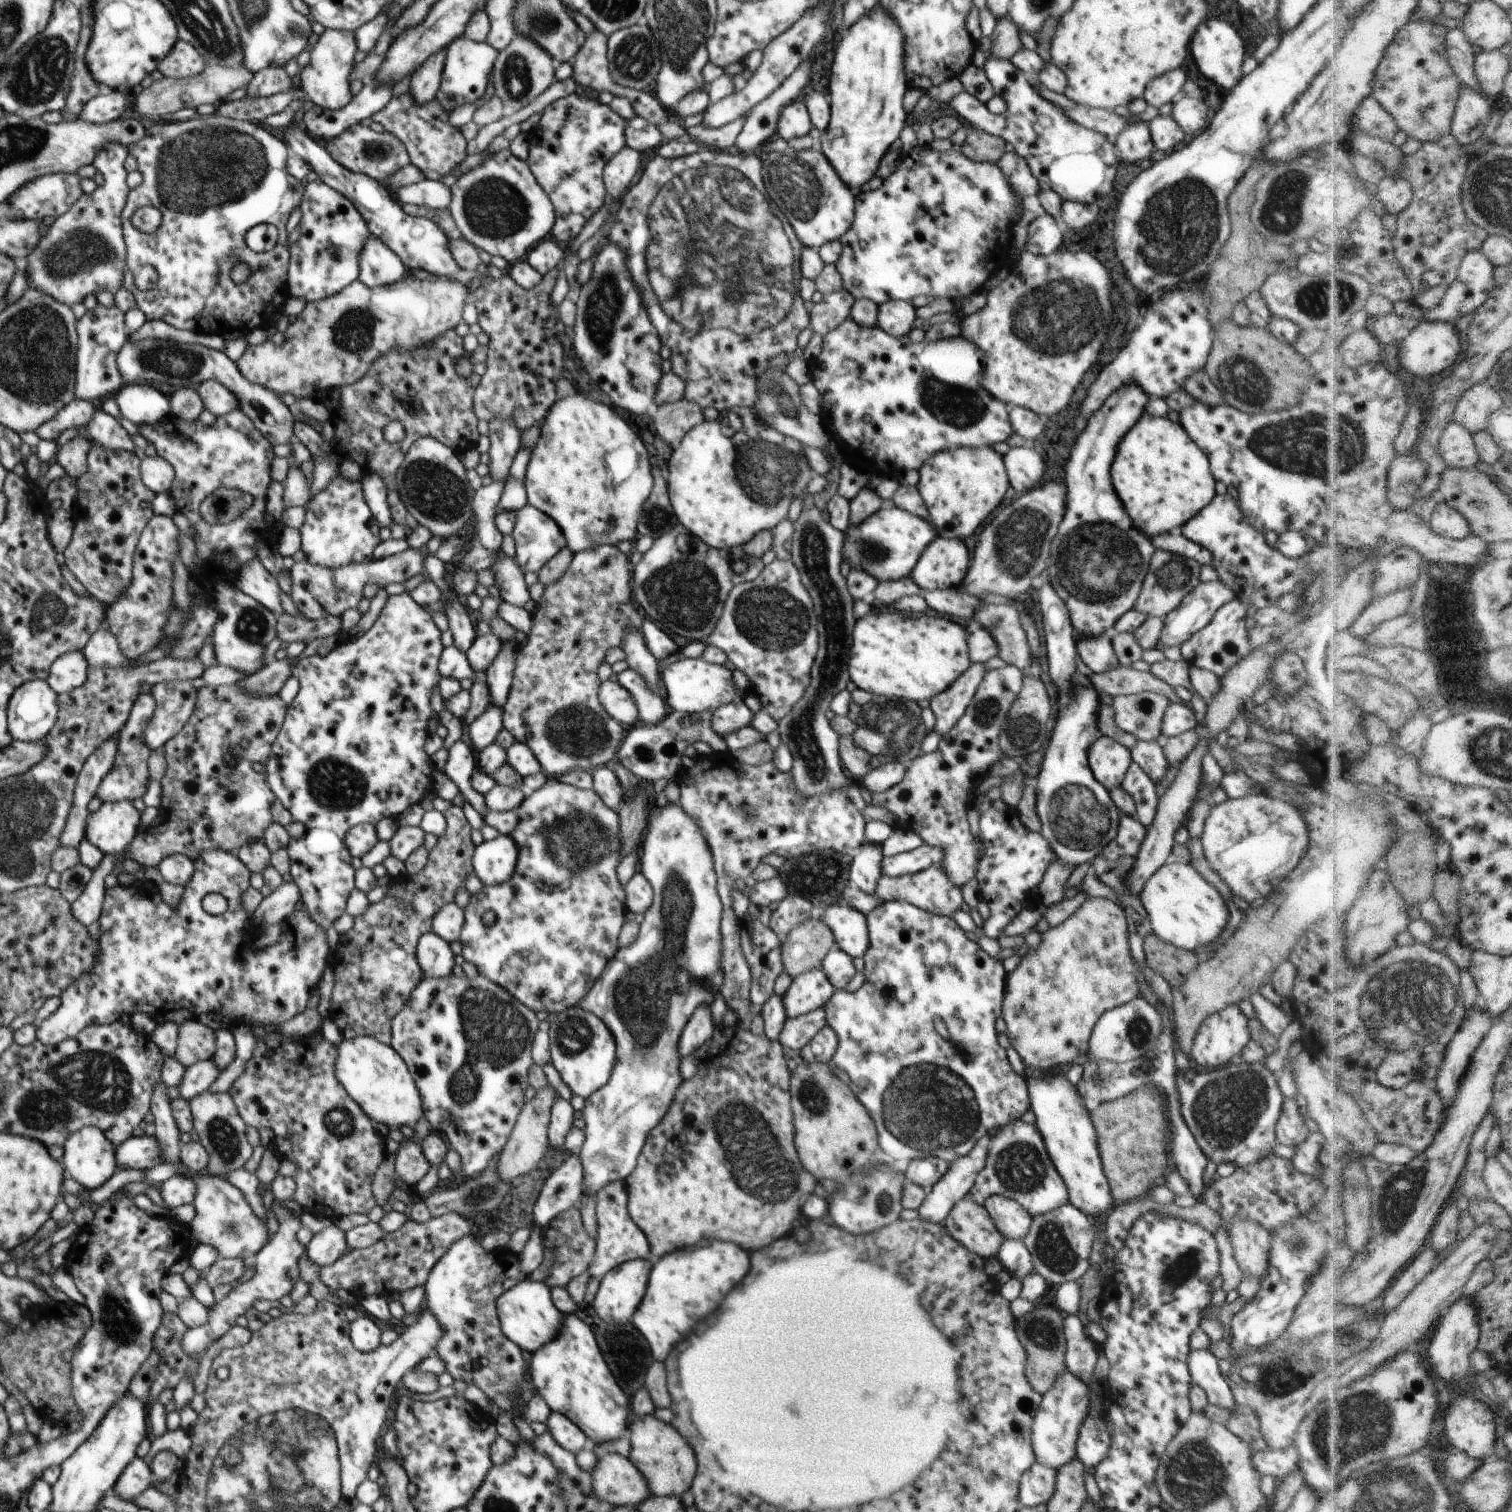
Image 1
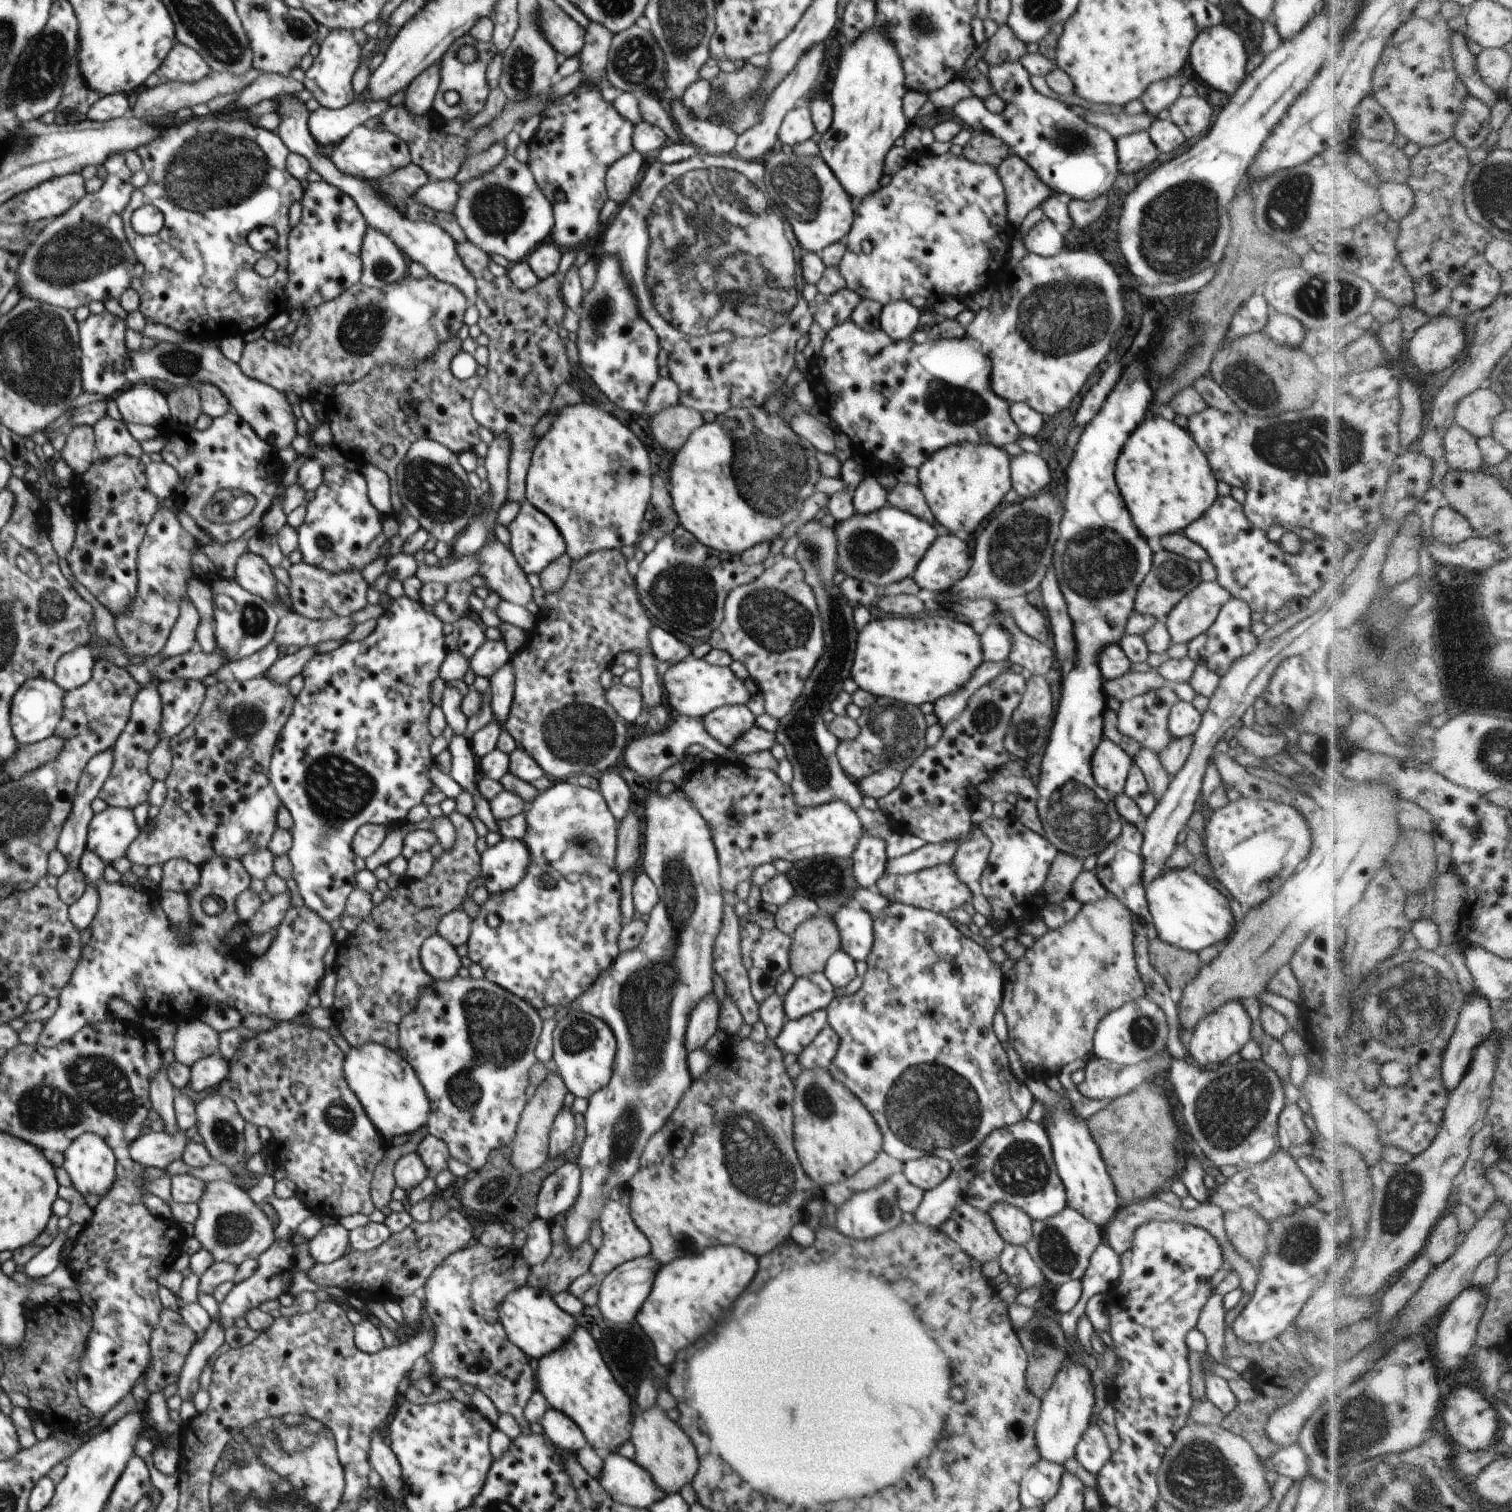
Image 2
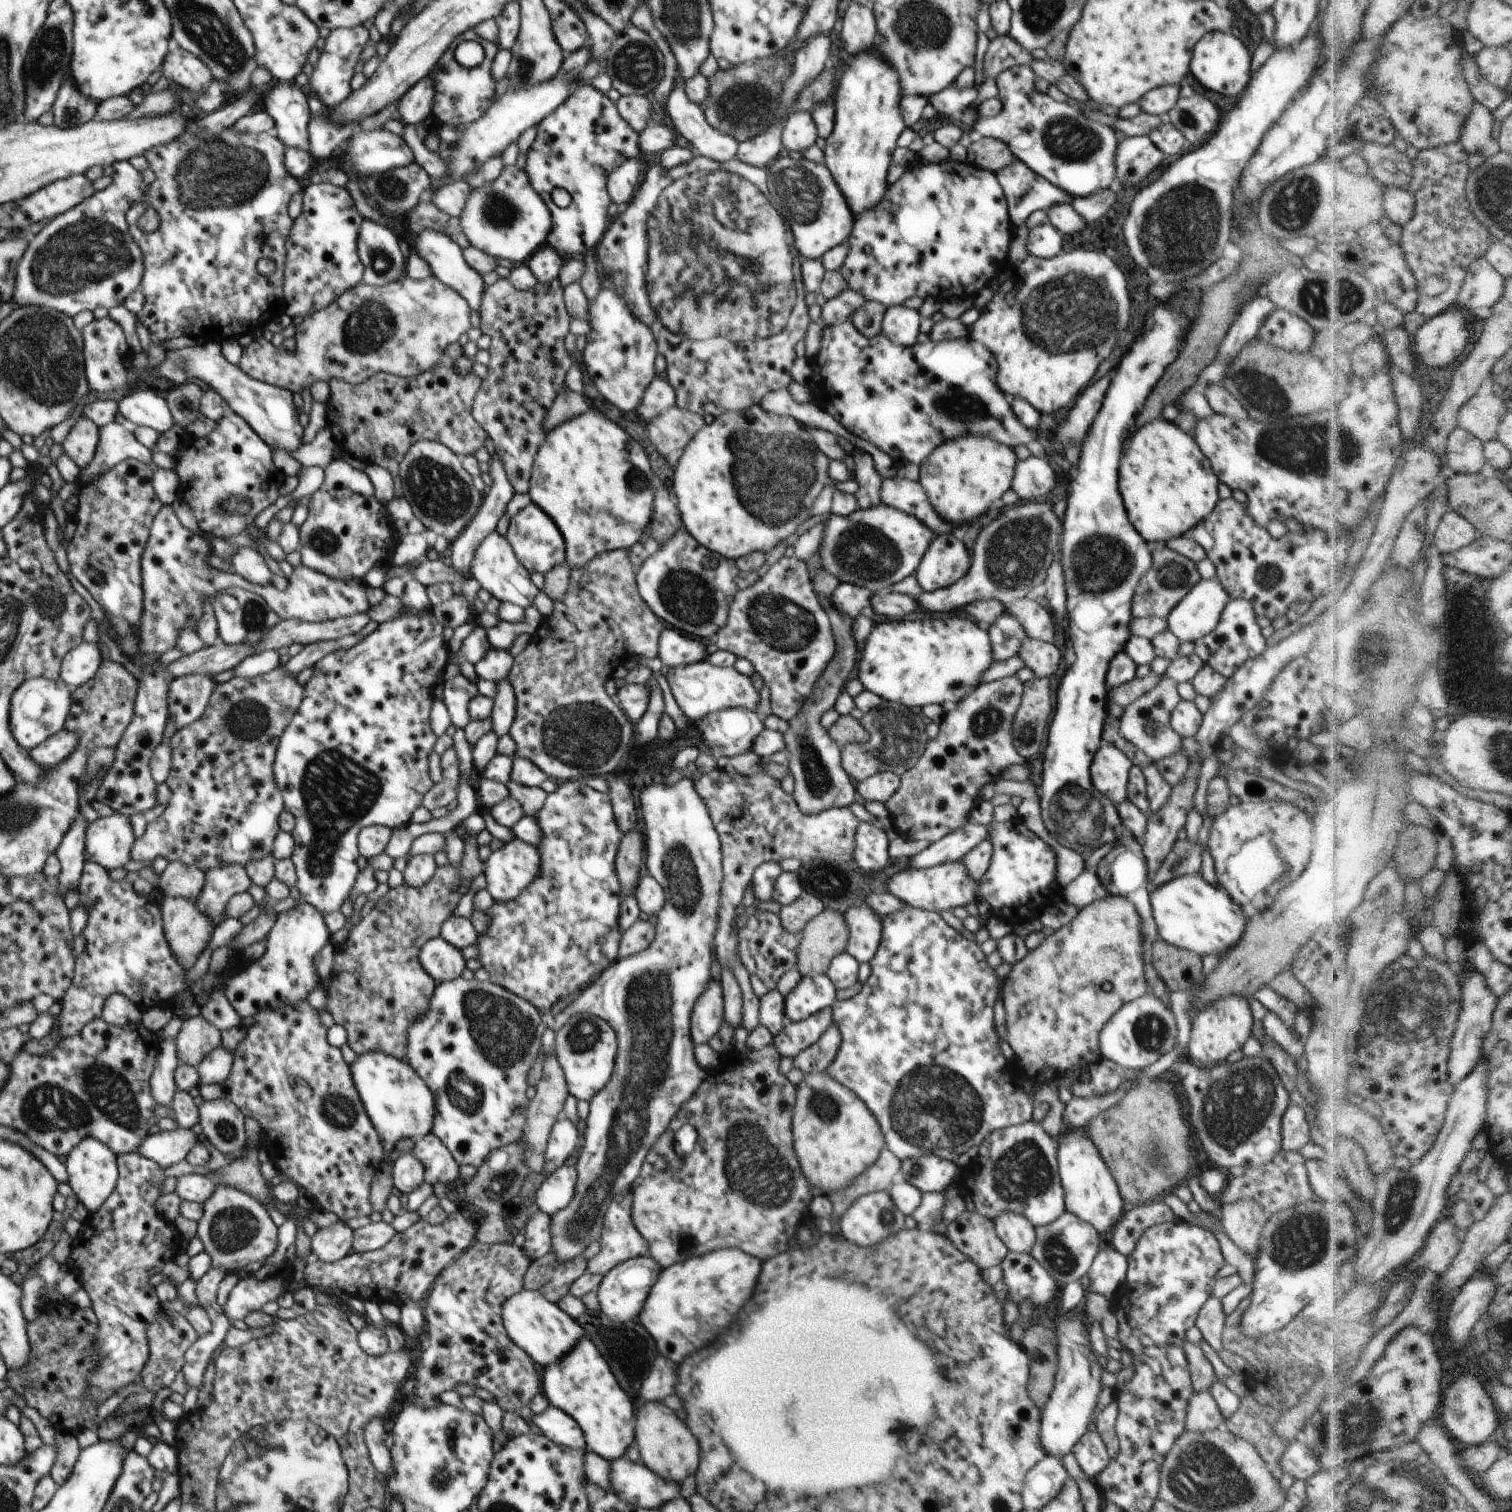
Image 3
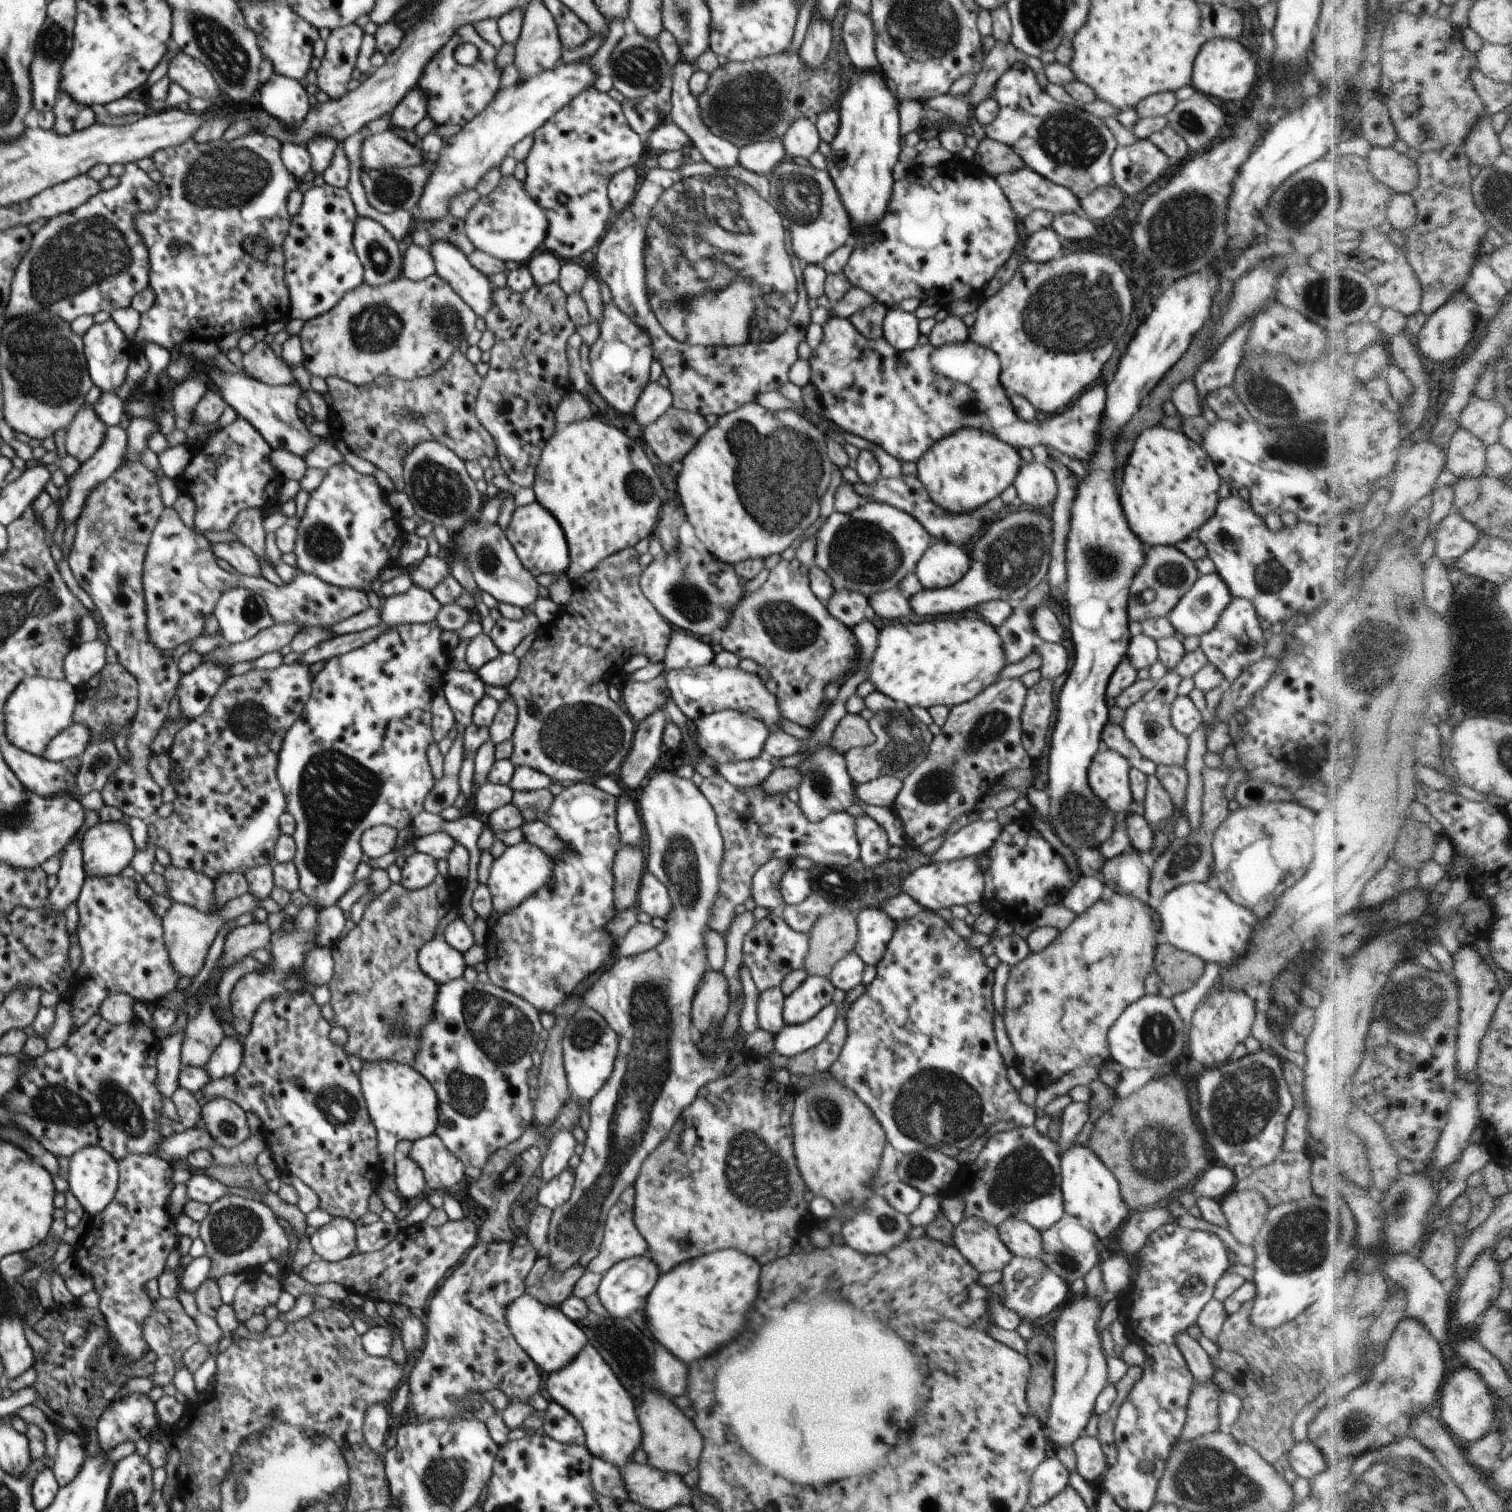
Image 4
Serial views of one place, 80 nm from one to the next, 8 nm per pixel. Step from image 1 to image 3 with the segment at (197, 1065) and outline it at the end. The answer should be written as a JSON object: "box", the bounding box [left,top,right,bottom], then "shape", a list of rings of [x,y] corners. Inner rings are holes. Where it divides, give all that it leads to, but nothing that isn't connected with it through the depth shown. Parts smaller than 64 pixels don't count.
{"box":[196,1045,233,1085],"shape":[[[224,1045],[218,1046],[196,1067],[199,1072],[199,1084],[209,1085],[222,1082],[232,1070],[233,1052]]]}

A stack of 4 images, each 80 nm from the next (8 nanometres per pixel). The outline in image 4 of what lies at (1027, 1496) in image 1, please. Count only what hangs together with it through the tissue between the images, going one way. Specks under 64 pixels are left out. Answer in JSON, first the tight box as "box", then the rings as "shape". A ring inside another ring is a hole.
{"box":[1028,1456,1069,1509],"shape":[[[1055,1456],[1045,1458],[1033,1472],[1028,1509],[1042,1506],[1069,1484],[1069,1470]]]}

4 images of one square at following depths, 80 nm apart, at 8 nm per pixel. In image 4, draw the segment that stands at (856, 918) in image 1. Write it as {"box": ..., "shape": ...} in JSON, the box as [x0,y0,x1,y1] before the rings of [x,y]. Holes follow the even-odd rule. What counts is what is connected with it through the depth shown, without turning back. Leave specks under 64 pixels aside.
{"box":[854,909,897,967],"shape":[[[862,909],[857,914],[858,938],[854,952],[865,962],[866,965],[875,967],[884,956],[888,943],[892,940],[897,922],[882,909]]]}

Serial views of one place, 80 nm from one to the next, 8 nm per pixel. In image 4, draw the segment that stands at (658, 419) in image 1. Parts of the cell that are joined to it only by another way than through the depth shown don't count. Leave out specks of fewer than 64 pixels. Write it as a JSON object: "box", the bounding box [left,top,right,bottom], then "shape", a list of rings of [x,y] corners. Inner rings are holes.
{"box":[642,406,708,466],"shape":[[[672,406],[642,430],[645,442],[668,466],[682,462],[708,430],[708,424],[701,414]]]}

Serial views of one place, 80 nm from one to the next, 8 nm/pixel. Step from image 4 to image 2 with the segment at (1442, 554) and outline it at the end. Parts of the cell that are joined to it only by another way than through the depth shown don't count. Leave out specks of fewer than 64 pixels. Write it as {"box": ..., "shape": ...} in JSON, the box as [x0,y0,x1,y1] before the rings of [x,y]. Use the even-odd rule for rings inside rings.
{"box":[1433,503,1477,545],"shape":[[[1443,503],[1434,517],[1433,534],[1438,541],[1455,545],[1476,536],[1477,530],[1461,512]]]}

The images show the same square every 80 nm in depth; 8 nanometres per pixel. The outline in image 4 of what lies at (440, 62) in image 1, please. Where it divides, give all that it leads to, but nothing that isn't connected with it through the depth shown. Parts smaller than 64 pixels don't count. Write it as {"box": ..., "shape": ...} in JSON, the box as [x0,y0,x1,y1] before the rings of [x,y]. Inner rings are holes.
{"box":[391,88,427,133],"shape":[[[418,88],[412,89],[391,112],[391,128],[410,133],[427,116],[427,97]]]}

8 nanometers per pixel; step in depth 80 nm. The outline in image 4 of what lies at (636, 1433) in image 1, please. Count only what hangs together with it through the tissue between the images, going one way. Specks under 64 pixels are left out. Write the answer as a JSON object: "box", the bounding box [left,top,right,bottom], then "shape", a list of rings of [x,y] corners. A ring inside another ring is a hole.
{"box":[638,1391,705,1476],"shape":[[[660,1391],[647,1392],[640,1408],[638,1420],[642,1429],[641,1447],[647,1454],[647,1463],[664,1472],[684,1476],[698,1466],[698,1460],[705,1446],[702,1434],[696,1429],[694,1421],[684,1415],[673,1399]]]}

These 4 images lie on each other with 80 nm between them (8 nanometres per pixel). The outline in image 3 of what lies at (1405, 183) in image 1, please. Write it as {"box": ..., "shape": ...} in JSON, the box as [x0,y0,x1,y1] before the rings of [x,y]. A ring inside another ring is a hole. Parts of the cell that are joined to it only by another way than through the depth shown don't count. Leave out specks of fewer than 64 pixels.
{"box":[1385,186,1416,228],"shape":[[[1388,186],[1385,208],[1388,217],[1396,225],[1402,225],[1405,228],[1416,215],[1416,196],[1410,189],[1406,190],[1406,188],[1400,188],[1400,186]]]}

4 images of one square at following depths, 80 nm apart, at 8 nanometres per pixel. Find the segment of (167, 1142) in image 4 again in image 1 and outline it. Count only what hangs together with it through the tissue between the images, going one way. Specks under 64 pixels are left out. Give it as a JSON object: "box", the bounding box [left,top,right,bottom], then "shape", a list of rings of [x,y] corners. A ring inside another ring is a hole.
{"box":[115,1136,162,1170],"shape":[[[154,1136],[130,1137],[115,1147],[117,1166],[122,1169],[146,1170],[162,1163],[160,1146]]]}

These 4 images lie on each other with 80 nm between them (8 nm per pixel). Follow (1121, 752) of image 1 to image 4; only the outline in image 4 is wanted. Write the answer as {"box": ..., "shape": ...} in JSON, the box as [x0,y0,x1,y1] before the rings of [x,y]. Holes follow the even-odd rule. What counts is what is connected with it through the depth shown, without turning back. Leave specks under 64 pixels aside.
{"box":[1087,746,1134,814],"shape":[[[1104,746],[1089,766],[1087,775],[1092,792],[1114,814],[1128,814],[1128,806],[1134,801],[1130,769],[1130,763],[1121,754]]]}

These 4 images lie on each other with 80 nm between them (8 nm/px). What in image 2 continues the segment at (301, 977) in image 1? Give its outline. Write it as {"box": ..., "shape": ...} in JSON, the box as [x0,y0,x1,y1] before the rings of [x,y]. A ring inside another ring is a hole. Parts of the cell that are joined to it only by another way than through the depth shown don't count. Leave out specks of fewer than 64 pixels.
{"box":[38,850,334,1048],"shape":[[[86,850],[79,862],[79,869],[86,874],[99,894],[98,910],[95,912],[90,940],[85,944],[82,958],[75,968],[75,974],[70,984],[63,990],[59,999],[58,1010],[54,1016],[45,1022],[38,1044],[50,1048],[61,1042],[68,1041],[75,1036],[84,1026],[98,1021],[108,1020],[108,1002],[111,998],[123,998],[128,1004],[137,1009],[140,1017],[162,1017],[168,1023],[179,1023],[185,1017],[198,1017],[199,1012],[210,1004],[223,1002],[238,1010],[242,1018],[249,1014],[268,1016],[270,1020],[289,1021],[296,1015],[304,1013],[308,1006],[308,998],[316,993],[324,976],[325,964],[323,958],[334,942],[330,925],[308,906],[290,907],[282,922],[276,927],[277,934],[267,951],[246,962],[238,962],[231,958],[231,952],[225,954],[224,950],[231,947],[229,934],[243,932],[244,924],[235,909],[236,897],[250,889],[251,876],[240,860],[214,857],[200,866],[200,880],[188,893],[190,910],[193,916],[193,930],[186,937],[178,933],[169,924],[168,917],[159,900],[149,901],[146,892],[134,891],[132,885],[121,882],[107,882],[103,877],[106,864],[92,851]],[[206,896],[218,896],[224,900],[225,909],[222,913],[208,915],[202,909],[202,900]]]}

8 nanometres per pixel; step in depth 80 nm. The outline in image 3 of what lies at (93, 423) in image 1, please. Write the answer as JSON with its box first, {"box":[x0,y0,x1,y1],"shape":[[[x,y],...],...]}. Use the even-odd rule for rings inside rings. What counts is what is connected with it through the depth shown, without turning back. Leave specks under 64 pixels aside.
{"box":[77,420,152,483],"shape":[[[115,420],[99,428],[99,443],[93,459],[81,470],[77,483],[88,483],[106,474],[124,459],[133,458],[151,465],[152,451],[136,440],[128,425]]]}

